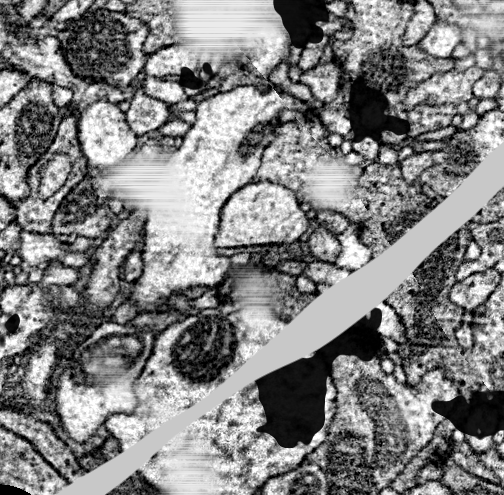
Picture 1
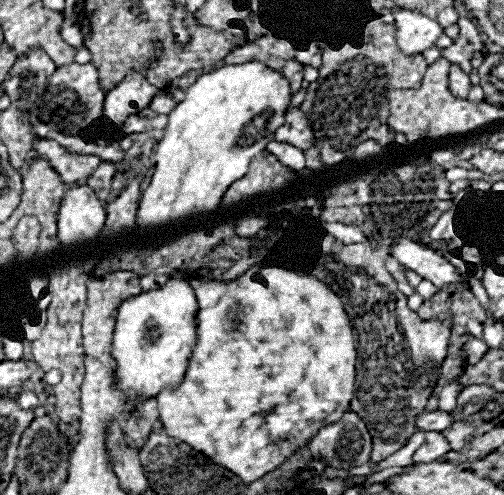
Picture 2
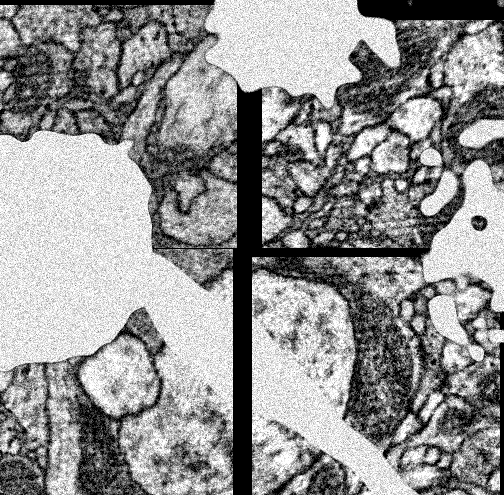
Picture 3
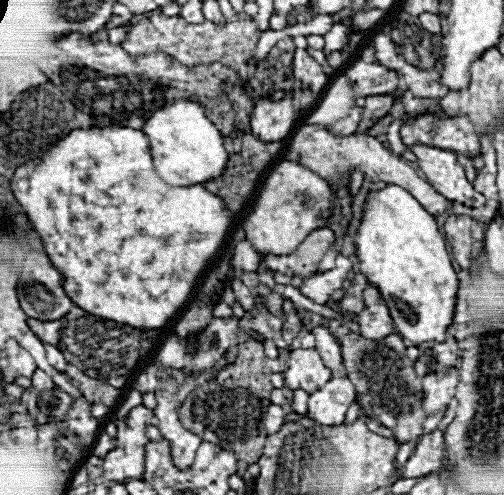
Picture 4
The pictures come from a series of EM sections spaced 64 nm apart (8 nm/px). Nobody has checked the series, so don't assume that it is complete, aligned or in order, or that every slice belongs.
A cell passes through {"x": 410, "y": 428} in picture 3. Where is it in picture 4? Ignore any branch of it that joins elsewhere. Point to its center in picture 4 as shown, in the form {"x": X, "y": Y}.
{"x": 56, "y": 360}

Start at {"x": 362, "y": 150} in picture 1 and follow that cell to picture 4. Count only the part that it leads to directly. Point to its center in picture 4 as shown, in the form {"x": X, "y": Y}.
{"x": 327, "y": 348}

